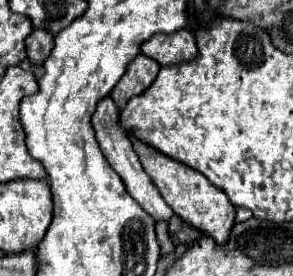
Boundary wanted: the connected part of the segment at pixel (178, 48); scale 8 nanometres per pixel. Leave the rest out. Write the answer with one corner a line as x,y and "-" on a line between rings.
182,28
172,34
154,34
150,40
140,44
140,52
156,60
160,66
168,66
192,60
194,54
198,54
198,48
194,34
188,28

